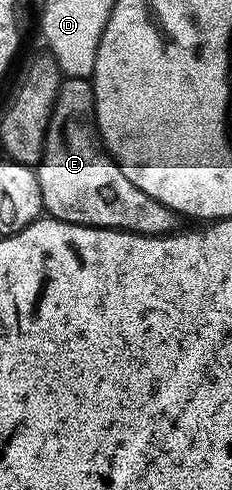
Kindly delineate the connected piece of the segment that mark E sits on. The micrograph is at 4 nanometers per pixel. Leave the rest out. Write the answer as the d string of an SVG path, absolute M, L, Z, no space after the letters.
M66 78L60 83L37 173L44 211L52 218L83 224L88 221L87 214L108 214L115 221L114 229L149 236L174 234L180 229L180 215L134 186L105 149L95 118L94 85L90 79Z

